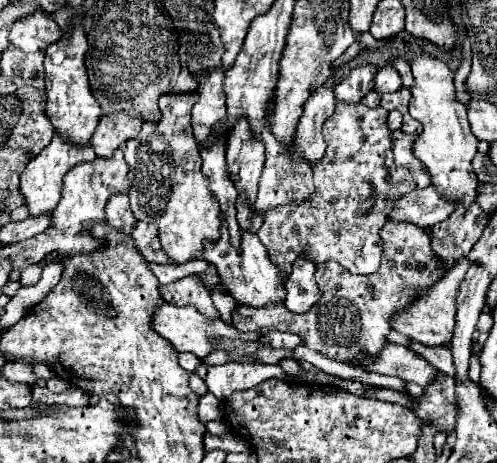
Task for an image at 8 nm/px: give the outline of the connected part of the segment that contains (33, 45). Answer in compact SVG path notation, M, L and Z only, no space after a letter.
M35 12L17 20L9 30L9 44L23 50L23 52L37 52L45 50L49 44L61 40L61 30L51 16L43 12Z

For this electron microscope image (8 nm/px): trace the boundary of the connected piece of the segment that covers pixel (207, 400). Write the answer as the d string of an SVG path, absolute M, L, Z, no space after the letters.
M205 394L201 396L199 402L199 418L201 422L209 422L209 420L221 420L223 418L223 402L219 402L213 394Z

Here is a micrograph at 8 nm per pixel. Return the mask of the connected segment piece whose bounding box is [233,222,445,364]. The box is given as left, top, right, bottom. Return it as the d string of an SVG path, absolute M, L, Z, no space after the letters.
M387 222L385 236L381 234L381 240L385 244L385 254L381 256L381 268L373 274L355 275L345 272L339 265L334 265L333 270L331 262L319 264L315 278L323 296L307 314L290 312L284 303L269 304L267 308L237 306L233 310L233 326L239 332L259 330L261 334L267 334L279 330L297 334L305 340L309 350L321 352L337 362L351 364L377 354L387 344L385 336L391 332L391 316L405 308L405 304L409 306L413 302L417 288L435 284L445 274L445 270L437 266L427 232L415 224Z

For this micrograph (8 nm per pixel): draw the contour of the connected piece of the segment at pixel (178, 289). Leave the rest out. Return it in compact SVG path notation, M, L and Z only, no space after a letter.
M187 276L177 282L171 282L167 286L161 286L161 296L165 302L177 304L177 306L195 306L203 312L203 316L219 318L217 308L213 306L211 294L205 290L205 284L197 276Z

